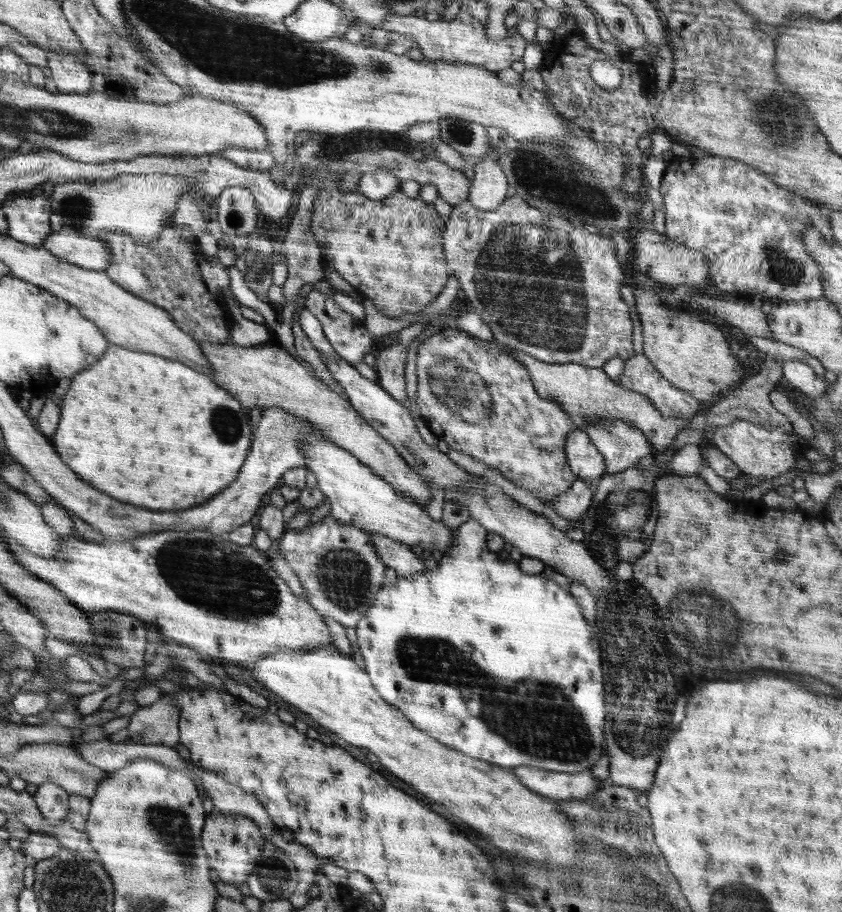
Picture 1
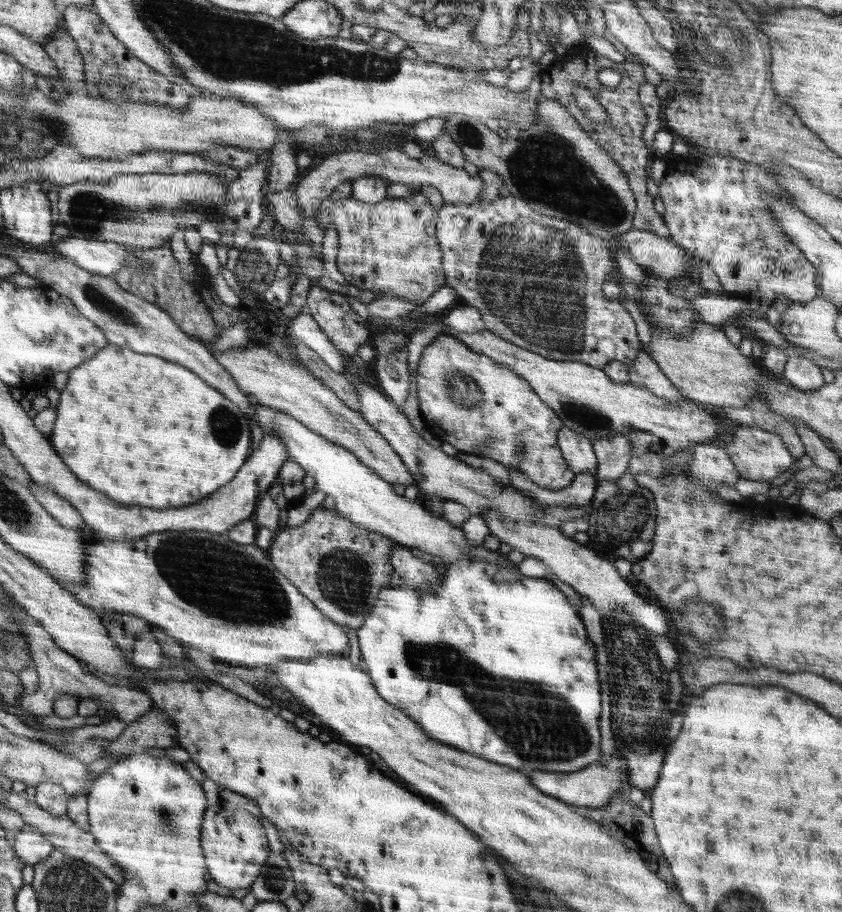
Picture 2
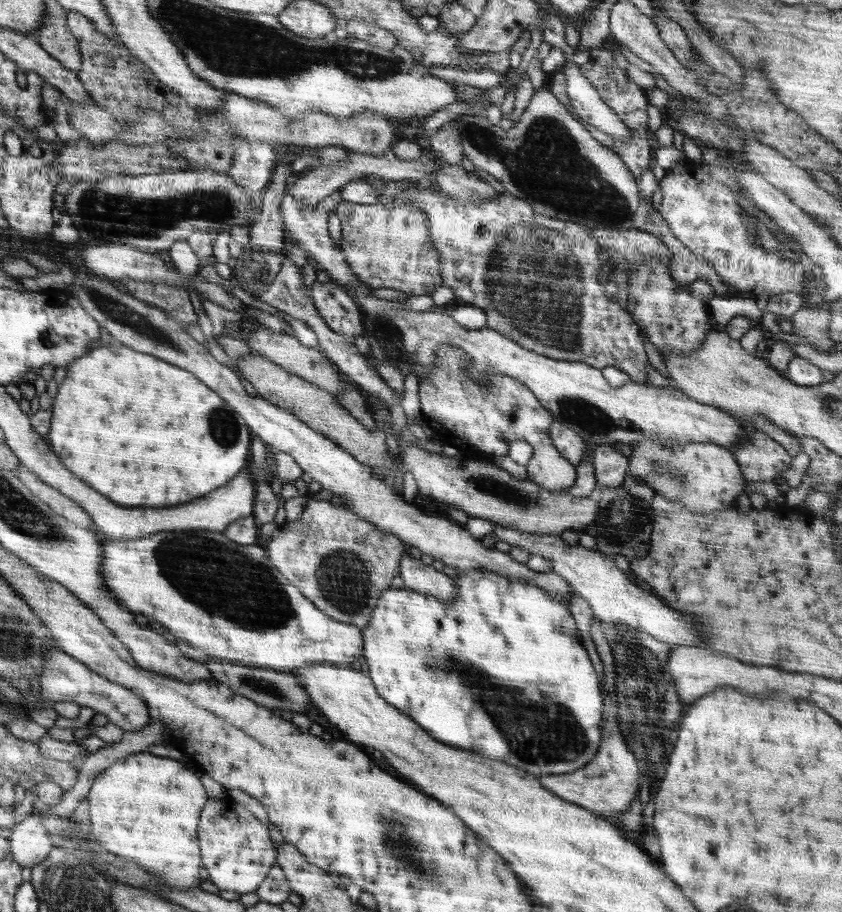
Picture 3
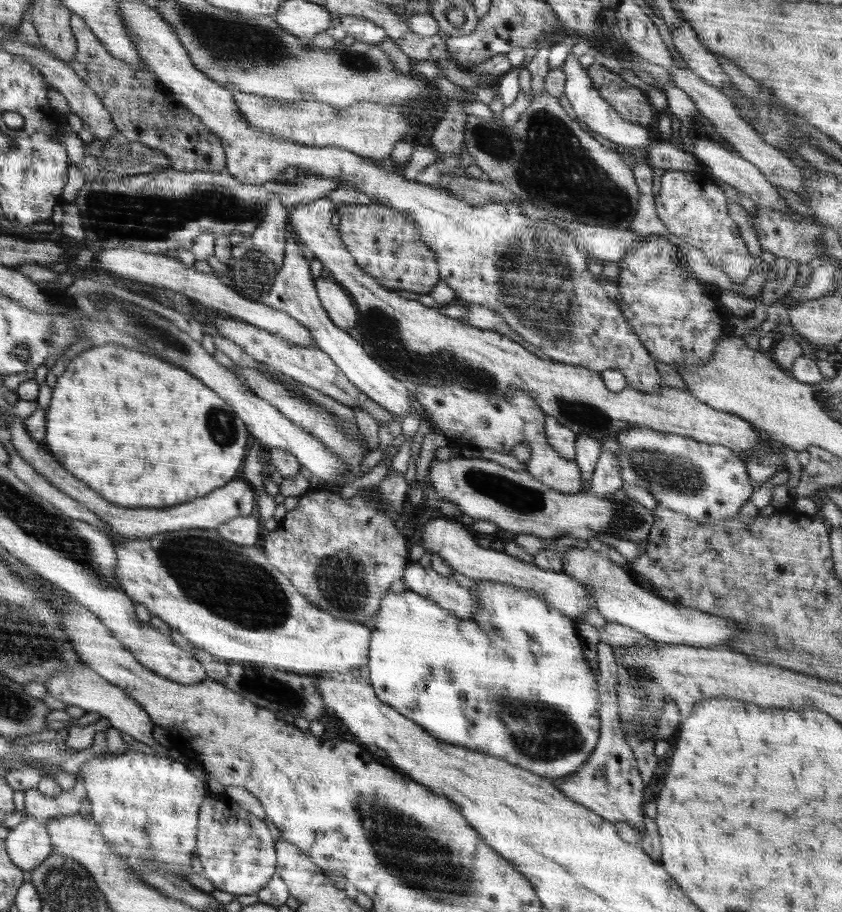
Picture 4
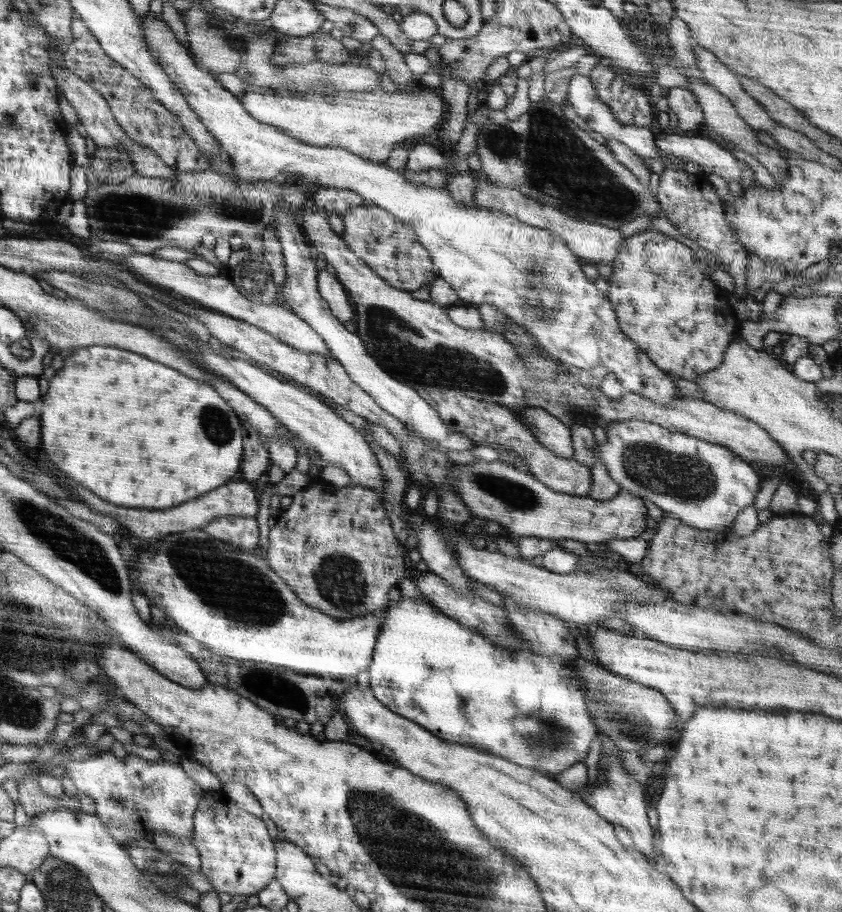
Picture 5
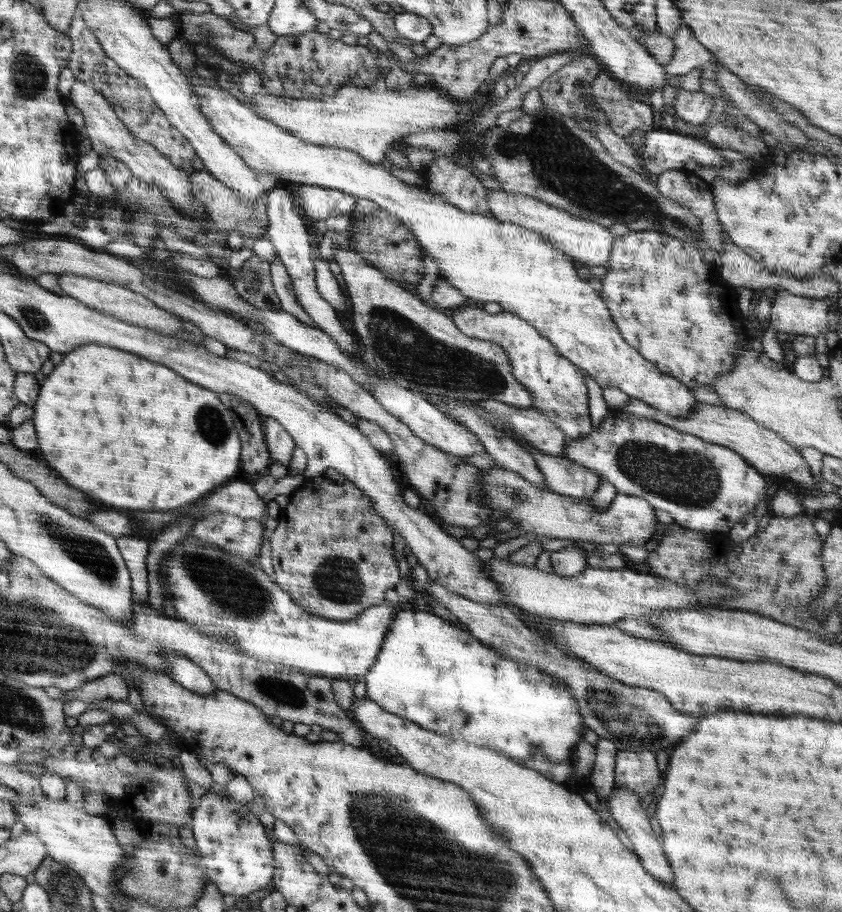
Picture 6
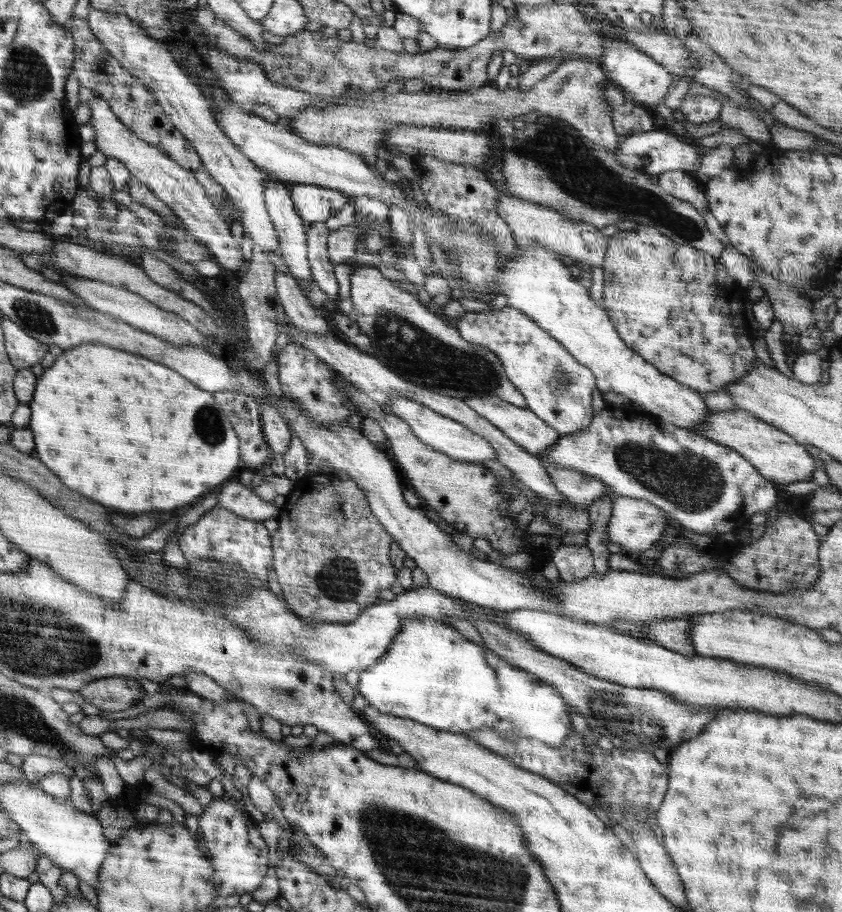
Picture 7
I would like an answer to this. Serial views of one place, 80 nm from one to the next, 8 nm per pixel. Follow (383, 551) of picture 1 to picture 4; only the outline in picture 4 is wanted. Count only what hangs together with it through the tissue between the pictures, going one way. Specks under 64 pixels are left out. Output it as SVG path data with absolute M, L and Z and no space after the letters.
M408 562L402 580L408 590L437 602L438 606L449 610L459 619L468 620L479 608L479 600L471 591L452 578L442 576L431 568L422 567L418 562Z

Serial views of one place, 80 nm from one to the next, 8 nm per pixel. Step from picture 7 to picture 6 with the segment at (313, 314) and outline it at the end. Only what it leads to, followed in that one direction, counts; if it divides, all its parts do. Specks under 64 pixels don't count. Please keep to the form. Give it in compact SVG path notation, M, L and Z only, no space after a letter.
M279 257L271 262L271 279L275 293L278 295L281 309L293 317L295 316L300 322L317 328L305 308L299 303L299 298L296 298L290 275Z

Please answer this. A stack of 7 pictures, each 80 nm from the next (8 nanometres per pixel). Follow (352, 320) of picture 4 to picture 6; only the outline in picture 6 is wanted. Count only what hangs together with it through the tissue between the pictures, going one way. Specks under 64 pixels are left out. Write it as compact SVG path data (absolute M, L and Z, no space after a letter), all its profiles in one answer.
M310 228L310 237L313 250L315 281L318 292L324 300L330 303L340 314L350 314L350 304L346 295L346 291L342 287L334 273L330 271L329 262L321 255L319 251L319 229Z

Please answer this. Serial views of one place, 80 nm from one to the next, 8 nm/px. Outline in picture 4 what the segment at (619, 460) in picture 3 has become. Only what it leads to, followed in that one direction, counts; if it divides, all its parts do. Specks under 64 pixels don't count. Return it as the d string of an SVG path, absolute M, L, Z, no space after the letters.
M602 448L602 450L592 473L589 487L585 488L585 492L606 499L607 496L622 490L623 480L617 456L606 448Z

